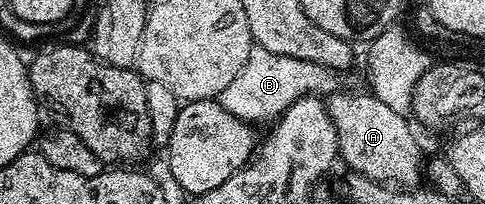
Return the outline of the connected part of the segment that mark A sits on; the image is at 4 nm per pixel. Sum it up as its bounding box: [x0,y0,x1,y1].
[326,90,424,188]

